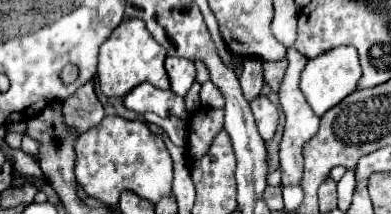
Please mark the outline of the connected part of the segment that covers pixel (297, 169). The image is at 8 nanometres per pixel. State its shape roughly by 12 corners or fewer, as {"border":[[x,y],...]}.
{"border":[[287,49],[289,69],[279,89],[285,111],[283,185],[299,185],[303,145],[317,133],[299,75],[305,57]]}

